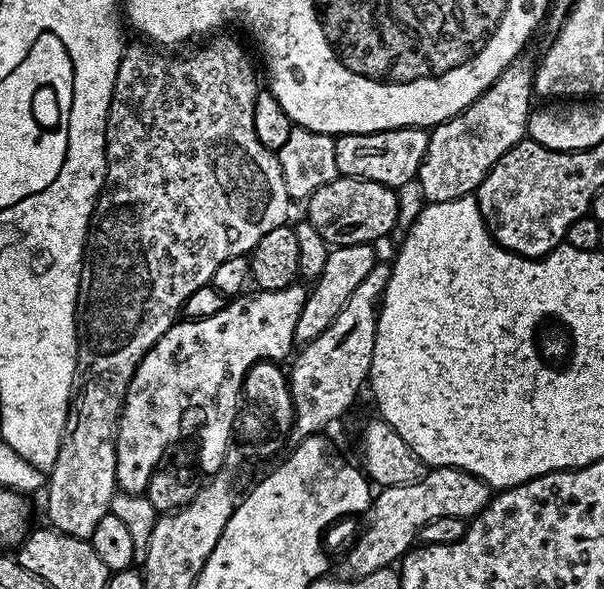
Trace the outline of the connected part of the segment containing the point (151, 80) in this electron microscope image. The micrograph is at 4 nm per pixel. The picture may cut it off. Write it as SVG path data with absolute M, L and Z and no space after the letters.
M216 37L211 41L205 42L201 51L196 51L193 55L188 55L185 59L175 59L175 54L161 53L159 50L153 49L151 46L144 47L129 46L125 50L123 57L120 58L118 65L118 77L114 85L114 93L112 94L112 104L108 110L108 120L106 121L106 146L104 152L108 158L108 173L104 177L104 190L100 193L100 198L96 200L96 209L92 212L92 221L88 228L88 242L84 244L84 264L80 270L80 284L78 285L78 293L76 294L76 382L74 384L74 394L72 402L68 404L68 420L64 426L62 433L62 441L58 449L58 461L54 461L52 470L47 472L48 479L48 519L51 530L61 531L70 537L78 537L79 539L91 540L94 529L98 529L98 521L102 521L102 517L106 517L111 512L111 501L117 495L118 488L116 486L116 426L120 420L120 410L124 404L126 397L126 389L130 389L130 381L134 377L134 373L138 369L138 365L142 361L142 357L146 357L148 350L156 344L157 341L165 333L172 328L172 324L177 322L178 316L181 314L184 302L190 297L190 293L194 293L198 289L209 286L214 277L214 269L218 269L218 265L222 265L222 261L230 261L230 257L238 257L239 255L247 256L258 245L258 241L262 241L262 237L266 237L266 233L270 233L270 229L285 226L288 215L288 206L290 200L288 190L286 189L286 181L282 177L282 169L280 168L280 160L277 152L271 151L263 147L258 141L258 133L254 133L254 101L256 100L256 92L258 84L256 84L256 71L252 68L252 63L248 60L248 55L244 52L244 47L236 39L220 39L224 37Z

